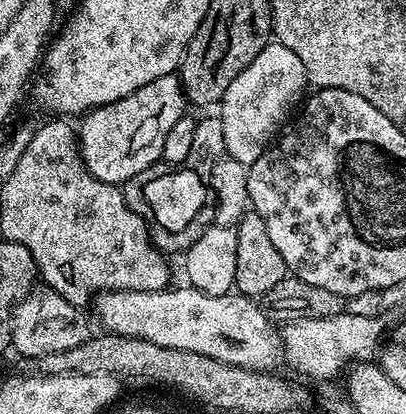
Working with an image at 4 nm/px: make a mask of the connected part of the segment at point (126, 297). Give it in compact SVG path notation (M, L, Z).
M183 284L179 290L108 290L97 295L101 329L111 334L152 340L164 348L180 348L184 352L200 352L248 370L270 372L280 362L280 334L275 323L266 317L265 309L245 294L231 292L224 296L208 296Z

